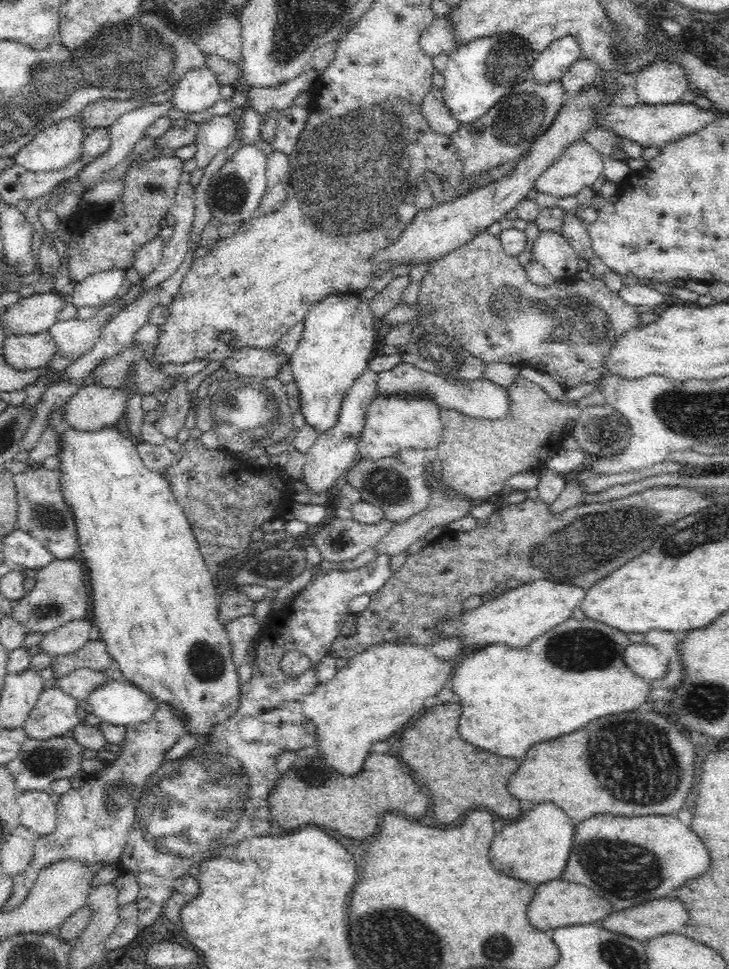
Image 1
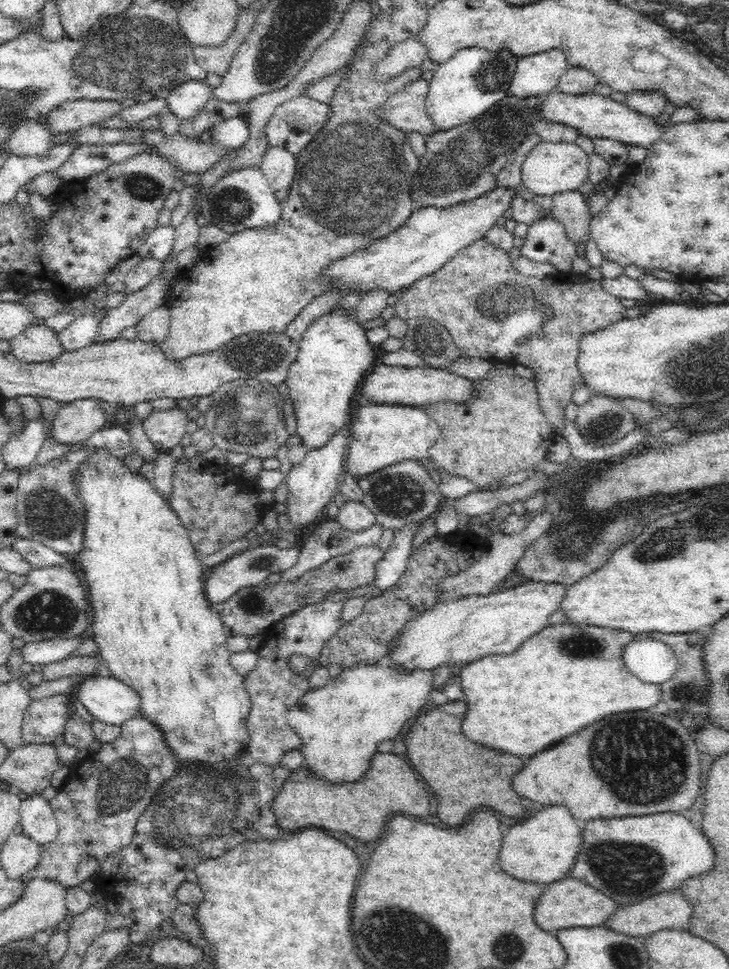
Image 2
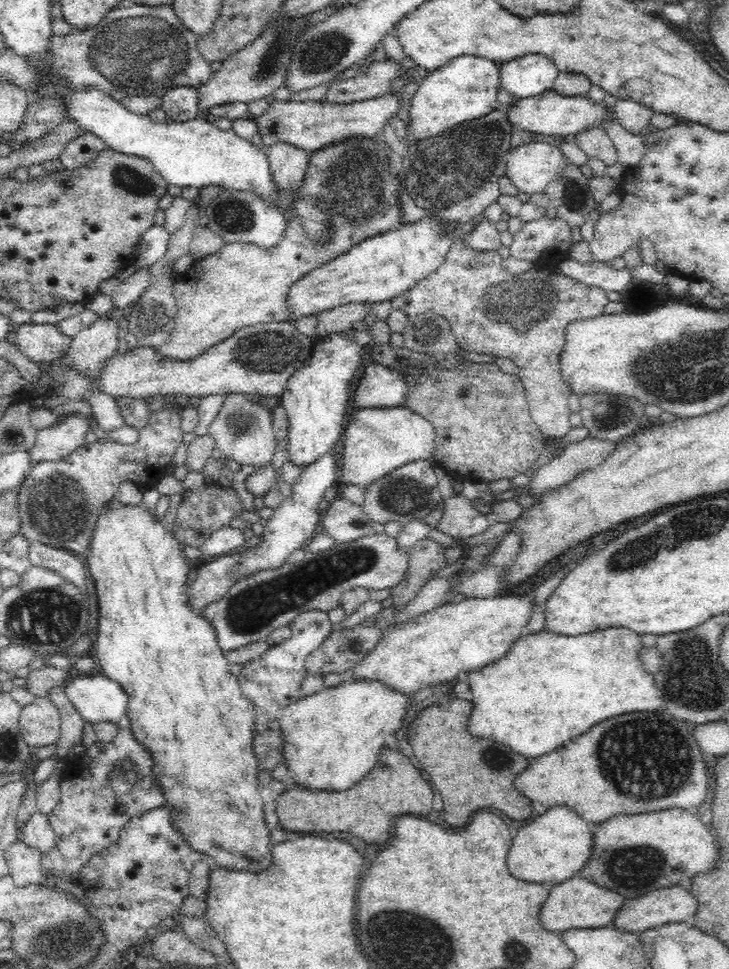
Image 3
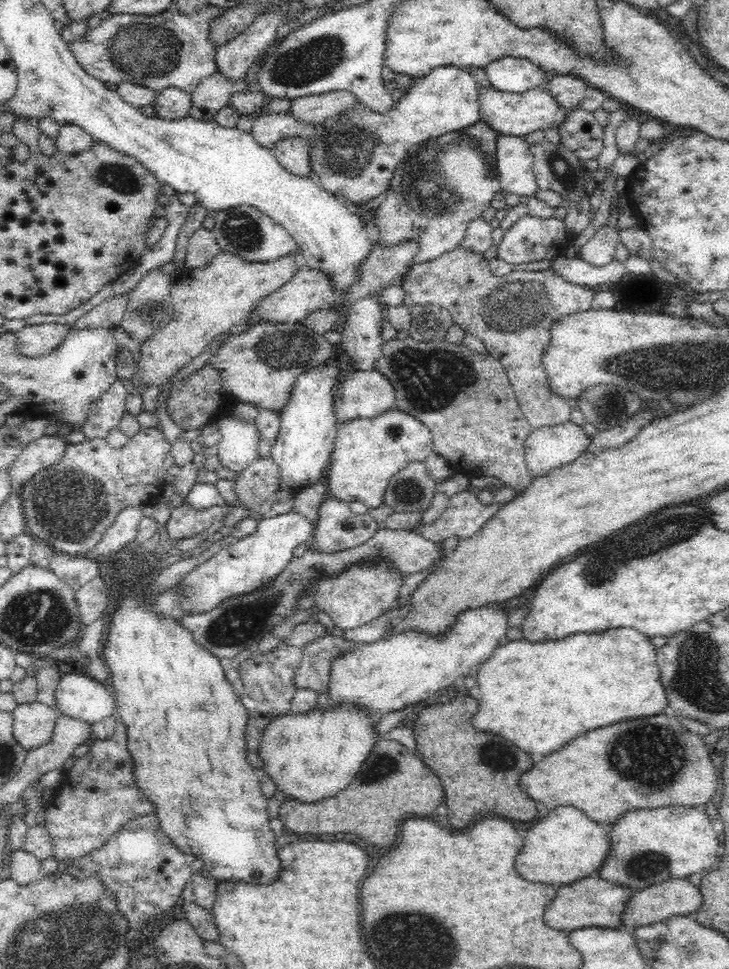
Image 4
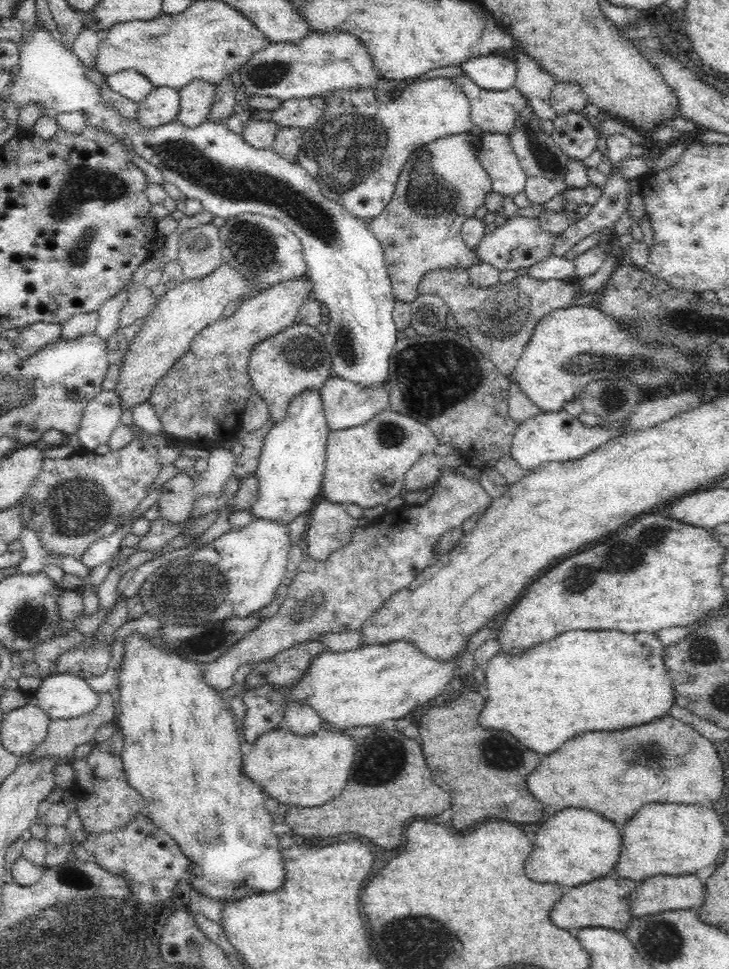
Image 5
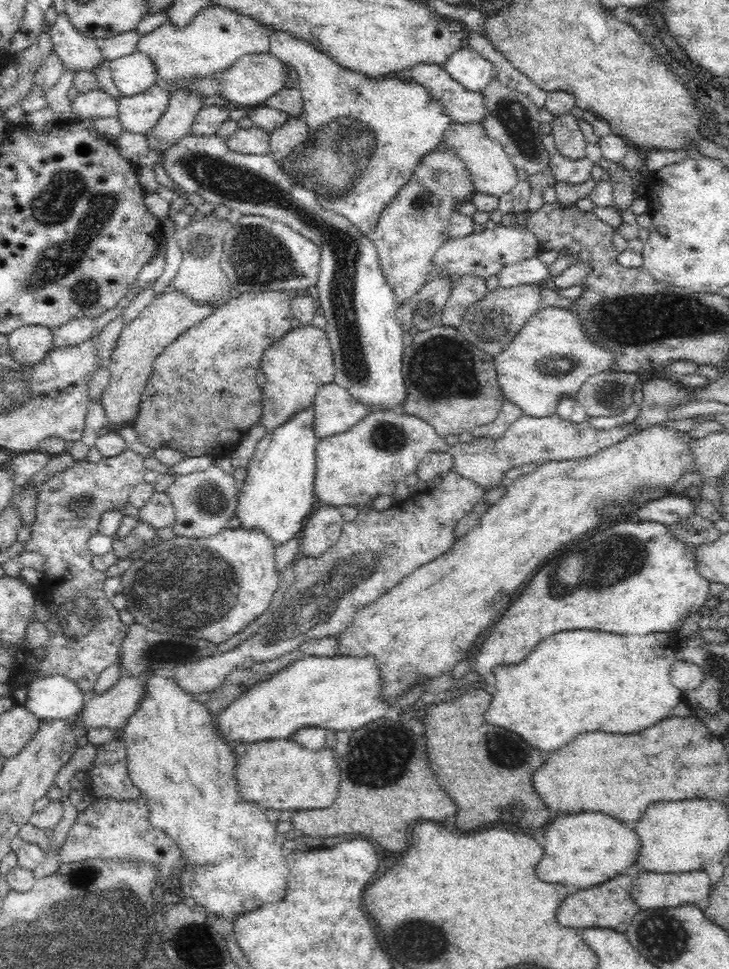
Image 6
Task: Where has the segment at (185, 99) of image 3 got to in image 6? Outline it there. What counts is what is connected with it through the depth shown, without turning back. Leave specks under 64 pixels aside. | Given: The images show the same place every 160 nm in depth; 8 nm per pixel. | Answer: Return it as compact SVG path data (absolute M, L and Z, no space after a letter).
M164 84L152 85L148 90L132 97L120 96L118 120L124 131L146 135L160 122L170 104L171 93Z

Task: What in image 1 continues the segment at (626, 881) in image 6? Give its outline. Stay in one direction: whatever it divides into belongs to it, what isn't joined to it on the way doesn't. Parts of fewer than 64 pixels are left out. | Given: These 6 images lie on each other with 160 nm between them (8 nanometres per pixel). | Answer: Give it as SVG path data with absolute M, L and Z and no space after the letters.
M550 880L536 888L536 896L528 906L528 920L538 930L552 930L574 924L592 924L602 920L610 912L612 906L606 900L602 900L602 896L596 896L594 890L582 884L570 884L566 880Z

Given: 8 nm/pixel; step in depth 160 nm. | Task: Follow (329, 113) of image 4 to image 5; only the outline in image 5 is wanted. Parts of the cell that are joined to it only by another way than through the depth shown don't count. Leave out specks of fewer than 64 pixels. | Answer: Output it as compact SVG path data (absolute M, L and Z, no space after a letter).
M323 96L294 98L282 101L282 105L272 111L272 121L280 127L310 130L324 116L328 102Z

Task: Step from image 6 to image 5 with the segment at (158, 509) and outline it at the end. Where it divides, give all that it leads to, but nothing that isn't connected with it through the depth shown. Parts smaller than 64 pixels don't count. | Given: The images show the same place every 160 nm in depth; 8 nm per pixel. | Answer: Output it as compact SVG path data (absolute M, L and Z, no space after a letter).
M180 472L163 484L157 504L162 518L182 522L191 517L194 502L194 480L187 473Z

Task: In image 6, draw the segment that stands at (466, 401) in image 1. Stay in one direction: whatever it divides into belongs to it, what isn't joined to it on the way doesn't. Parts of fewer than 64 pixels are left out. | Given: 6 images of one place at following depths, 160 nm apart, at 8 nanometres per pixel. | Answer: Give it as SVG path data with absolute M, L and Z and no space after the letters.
M334 382L318 388L313 405L313 429L320 440L350 430L371 411Z

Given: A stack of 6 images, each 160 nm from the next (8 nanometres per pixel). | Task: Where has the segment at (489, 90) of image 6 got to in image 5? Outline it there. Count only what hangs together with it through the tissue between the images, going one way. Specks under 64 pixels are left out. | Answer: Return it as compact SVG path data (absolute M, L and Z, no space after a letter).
M526 108L526 114L518 123L518 128L510 132L510 143L514 155L527 178L536 176L545 180L566 183L570 158L560 149L552 136L540 129L541 120L533 114L532 108Z

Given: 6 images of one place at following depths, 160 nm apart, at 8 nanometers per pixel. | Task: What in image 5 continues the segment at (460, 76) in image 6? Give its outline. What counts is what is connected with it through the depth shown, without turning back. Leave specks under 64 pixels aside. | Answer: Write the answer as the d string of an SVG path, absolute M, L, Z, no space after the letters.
M506 54L469 58L461 67L478 86L490 91L506 91L517 79L516 61Z

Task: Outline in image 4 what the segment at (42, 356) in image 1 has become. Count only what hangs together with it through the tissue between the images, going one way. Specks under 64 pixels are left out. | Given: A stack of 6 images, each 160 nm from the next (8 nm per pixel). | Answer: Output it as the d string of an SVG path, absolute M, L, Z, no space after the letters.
M28 324L14 335L20 354L38 358L52 352L66 338L69 331L68 325L64 324Z

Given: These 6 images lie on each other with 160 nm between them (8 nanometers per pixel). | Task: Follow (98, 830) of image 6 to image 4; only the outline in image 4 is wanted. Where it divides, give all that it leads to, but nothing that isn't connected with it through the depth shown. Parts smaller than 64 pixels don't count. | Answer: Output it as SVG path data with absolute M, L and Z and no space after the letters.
M155 813L134 816L106 844L86 856L69 860L66 872L76 879L98 875L102 887L114 895L118 911L126 917L128 930L140 930L146 920L168 912L178 902L198 859L185 854L164 834Z

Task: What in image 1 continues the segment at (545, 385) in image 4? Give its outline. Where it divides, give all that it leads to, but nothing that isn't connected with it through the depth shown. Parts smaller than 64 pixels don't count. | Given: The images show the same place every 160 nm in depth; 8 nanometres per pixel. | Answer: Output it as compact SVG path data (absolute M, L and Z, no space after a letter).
M488 231L480 232L463 246L452 250L452 252L446 252L428 265L427 274L421 280L417 309L421 310L421 312L429 310L431 312L431 320L433 320L434 324L441 326L452 338L455 338L460 345L466 348L468 352L471 352L480 360L486 363L506 363L517 367L530 367L538 369L542 373L549 373L565 391L584 383L596 382L603 374L605 358L609 355L614 341L617 341L620 336L625 335L629 330L642 325L640 324L640 312L636 311L636 307L624 302L618 294L608 290L603 280L592 278L590 282L579 280L565 283L562 281L550 286L534 284L527 276L525 267L520 265L518 257L510 256L502 247L498 236L489 234Z

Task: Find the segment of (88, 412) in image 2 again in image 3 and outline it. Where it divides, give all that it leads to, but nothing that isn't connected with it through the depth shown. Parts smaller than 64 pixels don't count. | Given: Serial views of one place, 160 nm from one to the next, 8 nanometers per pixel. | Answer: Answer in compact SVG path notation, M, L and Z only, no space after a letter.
M72 412L57 418L48 428L40 429L34 446L29 450L33 464L46 460L60 460L81 444L93 427L92 418Z

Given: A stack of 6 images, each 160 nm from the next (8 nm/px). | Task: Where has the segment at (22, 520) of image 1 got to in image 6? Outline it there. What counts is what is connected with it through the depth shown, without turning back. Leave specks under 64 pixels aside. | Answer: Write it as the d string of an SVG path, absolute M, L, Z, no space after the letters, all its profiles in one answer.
M129 448L124 449L116 456L106 456L98 464L88 462L86 459L76 460L70 468L60 470L48 476L40 486L35 486L33 480L20 488L22 494L30 491L36 493L36 516L31 529L30 540L24 543L26 552L36 552L44 556L46 561L46 592L50 594L49 602L52 607L52 620L47 623L50 634L50 644L46 656L39 659L36 669L38 675L54 676L64 675L73 680L82 692L92 690L101 675L101 672L112 666L122 650L122 642L126 637L128 625L121 622L119 612L114 609L108 600L105 591L105 572L96 572L92 567L92 556L88 548L88 539L98 533L100 518L107 510L124 510L130 503L128 497L133 488L144 482L147 470L144 466L144 457Z

